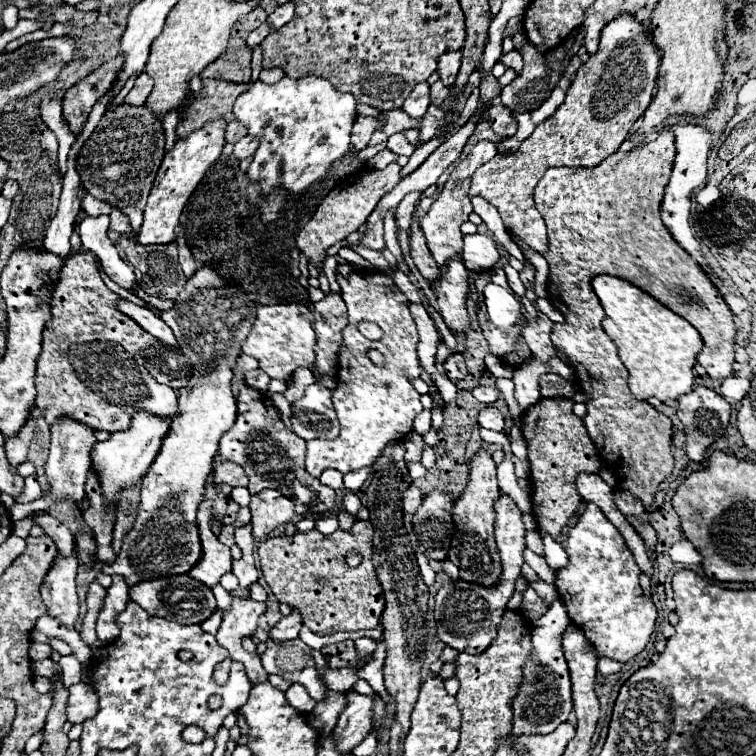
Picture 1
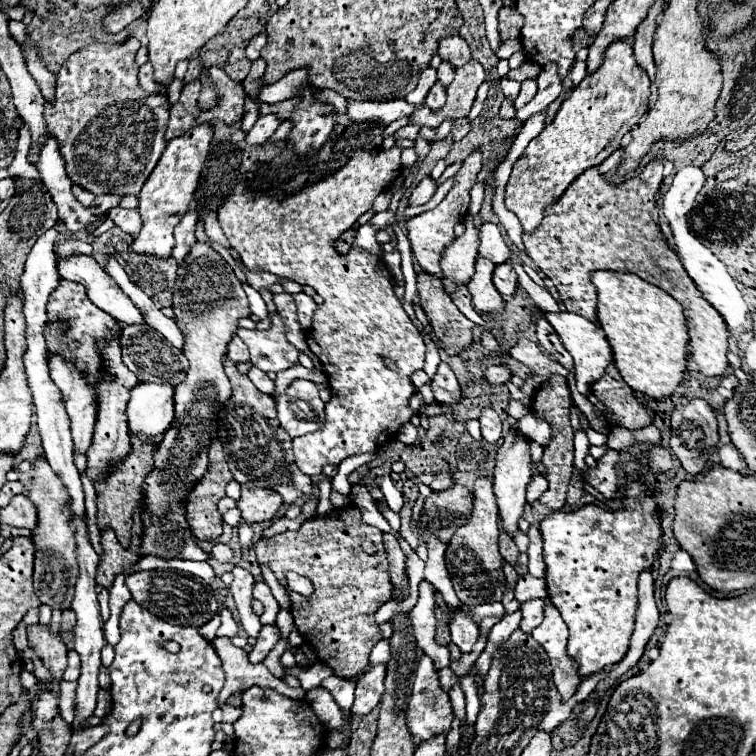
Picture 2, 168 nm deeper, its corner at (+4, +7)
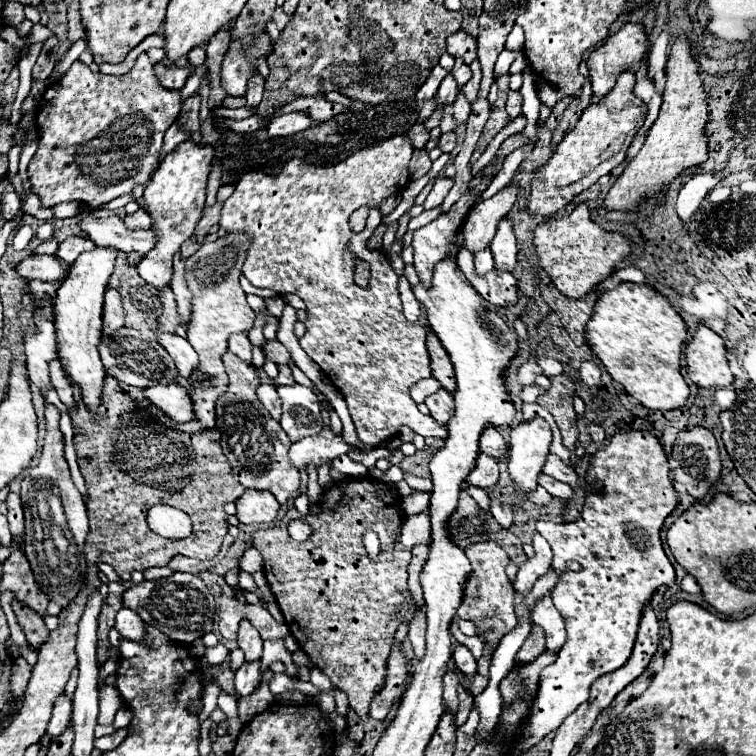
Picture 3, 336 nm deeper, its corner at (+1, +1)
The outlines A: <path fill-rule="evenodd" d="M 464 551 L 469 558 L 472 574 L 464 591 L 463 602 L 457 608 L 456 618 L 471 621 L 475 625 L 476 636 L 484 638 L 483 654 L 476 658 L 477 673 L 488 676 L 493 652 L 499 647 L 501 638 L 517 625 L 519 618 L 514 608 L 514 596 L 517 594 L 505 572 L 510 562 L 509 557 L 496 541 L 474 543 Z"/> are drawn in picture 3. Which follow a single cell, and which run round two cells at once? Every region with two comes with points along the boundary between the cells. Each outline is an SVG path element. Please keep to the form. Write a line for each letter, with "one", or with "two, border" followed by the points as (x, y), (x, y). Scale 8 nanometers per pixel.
A: one

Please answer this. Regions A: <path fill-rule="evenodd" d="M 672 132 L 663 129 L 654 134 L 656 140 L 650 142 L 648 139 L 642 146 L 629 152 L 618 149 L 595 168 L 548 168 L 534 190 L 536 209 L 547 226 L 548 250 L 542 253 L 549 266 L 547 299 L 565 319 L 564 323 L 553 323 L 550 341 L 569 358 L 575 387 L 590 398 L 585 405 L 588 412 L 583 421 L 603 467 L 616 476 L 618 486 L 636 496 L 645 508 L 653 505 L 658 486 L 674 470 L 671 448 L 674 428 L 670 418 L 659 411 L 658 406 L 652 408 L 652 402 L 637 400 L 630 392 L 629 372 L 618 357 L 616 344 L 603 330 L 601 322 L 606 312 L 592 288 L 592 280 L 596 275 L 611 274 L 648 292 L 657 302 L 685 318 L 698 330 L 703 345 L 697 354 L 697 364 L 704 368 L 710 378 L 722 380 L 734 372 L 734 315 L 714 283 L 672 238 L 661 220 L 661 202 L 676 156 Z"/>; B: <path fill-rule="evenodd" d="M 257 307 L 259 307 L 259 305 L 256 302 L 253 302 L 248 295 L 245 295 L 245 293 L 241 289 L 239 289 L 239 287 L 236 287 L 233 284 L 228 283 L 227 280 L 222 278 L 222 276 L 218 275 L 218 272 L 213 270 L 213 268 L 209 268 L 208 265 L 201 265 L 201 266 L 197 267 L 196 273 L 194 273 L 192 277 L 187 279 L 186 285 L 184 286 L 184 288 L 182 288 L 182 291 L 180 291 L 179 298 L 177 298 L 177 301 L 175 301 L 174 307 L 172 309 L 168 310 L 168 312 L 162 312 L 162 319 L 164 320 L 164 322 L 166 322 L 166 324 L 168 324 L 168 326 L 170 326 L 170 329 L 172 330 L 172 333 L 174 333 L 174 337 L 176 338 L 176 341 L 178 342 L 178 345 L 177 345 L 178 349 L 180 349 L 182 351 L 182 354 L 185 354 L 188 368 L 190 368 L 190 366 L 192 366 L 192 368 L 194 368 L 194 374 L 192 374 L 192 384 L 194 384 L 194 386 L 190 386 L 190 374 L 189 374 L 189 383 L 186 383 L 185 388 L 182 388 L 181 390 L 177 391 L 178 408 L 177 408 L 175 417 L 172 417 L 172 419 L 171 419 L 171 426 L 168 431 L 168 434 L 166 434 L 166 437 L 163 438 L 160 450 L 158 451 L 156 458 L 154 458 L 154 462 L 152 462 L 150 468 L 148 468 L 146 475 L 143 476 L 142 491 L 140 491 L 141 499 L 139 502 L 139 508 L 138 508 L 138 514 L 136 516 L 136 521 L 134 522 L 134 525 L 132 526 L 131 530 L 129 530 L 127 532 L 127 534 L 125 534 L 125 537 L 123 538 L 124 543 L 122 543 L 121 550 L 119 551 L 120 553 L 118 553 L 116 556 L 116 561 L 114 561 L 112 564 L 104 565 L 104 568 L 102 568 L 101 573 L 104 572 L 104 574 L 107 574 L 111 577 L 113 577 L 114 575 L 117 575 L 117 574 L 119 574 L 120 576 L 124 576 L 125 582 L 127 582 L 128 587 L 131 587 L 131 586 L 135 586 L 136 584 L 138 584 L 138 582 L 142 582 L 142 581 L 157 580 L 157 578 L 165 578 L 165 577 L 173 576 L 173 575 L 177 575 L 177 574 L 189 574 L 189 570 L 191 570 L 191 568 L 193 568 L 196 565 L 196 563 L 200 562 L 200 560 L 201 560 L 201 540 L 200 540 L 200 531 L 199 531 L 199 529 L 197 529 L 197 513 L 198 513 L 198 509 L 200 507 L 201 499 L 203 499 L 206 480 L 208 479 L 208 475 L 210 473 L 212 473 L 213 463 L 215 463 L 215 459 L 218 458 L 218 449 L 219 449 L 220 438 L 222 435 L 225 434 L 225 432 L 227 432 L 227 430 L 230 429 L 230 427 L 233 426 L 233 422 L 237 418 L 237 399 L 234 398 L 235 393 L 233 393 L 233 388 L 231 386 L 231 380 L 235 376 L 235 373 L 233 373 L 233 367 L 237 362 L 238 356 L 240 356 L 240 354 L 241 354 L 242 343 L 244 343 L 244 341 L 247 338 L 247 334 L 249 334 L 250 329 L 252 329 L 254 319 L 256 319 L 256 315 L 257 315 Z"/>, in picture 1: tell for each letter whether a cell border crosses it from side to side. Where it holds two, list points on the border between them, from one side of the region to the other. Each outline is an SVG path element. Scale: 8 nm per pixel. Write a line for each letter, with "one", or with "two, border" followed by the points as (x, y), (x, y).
A: one
B: one

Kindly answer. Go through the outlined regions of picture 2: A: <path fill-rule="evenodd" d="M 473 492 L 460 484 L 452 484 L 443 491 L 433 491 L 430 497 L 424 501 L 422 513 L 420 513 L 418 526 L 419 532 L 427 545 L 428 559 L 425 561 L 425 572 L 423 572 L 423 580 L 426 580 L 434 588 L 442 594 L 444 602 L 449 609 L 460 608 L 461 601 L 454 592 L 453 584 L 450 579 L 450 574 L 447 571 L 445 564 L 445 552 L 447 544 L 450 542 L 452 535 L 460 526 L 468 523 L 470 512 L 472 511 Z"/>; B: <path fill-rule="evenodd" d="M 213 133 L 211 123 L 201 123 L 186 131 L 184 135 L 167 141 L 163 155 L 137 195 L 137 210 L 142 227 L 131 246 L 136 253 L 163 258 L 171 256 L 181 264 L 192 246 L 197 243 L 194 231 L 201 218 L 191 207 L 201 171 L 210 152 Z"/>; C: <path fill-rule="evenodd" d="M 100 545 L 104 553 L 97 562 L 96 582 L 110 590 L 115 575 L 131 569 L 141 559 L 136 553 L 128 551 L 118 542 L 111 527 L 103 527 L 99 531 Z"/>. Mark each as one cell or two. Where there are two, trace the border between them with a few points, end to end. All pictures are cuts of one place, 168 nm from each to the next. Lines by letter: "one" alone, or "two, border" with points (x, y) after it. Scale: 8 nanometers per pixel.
A: two, border (420, 528), (428, 531), (446, 544)
B: two, border (190, 207), (172, 229), (174, 245), (170, 251), (171, 255)
C: one

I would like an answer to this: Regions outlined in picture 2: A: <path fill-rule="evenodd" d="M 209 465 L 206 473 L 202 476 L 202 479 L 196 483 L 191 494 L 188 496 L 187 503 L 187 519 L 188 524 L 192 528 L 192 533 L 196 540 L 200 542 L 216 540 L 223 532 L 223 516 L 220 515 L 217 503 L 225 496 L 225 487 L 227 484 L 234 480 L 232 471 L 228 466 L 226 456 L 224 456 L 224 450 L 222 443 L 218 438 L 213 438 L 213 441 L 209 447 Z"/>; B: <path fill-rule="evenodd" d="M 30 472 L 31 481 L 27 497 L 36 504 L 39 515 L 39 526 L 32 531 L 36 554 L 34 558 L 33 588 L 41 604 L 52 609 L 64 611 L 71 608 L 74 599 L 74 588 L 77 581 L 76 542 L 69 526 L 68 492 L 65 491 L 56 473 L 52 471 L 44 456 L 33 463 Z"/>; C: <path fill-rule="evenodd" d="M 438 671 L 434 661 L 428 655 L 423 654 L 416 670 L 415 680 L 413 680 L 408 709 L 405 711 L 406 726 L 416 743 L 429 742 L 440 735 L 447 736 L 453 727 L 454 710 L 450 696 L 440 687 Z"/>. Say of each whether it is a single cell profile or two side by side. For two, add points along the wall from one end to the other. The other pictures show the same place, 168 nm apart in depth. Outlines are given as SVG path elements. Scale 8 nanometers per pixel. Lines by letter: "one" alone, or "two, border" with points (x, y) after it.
A: one
B: one
C: one

